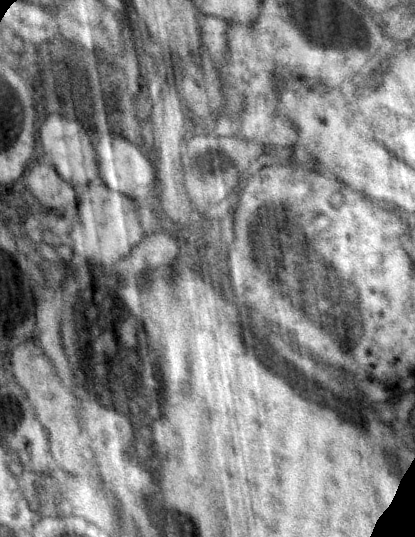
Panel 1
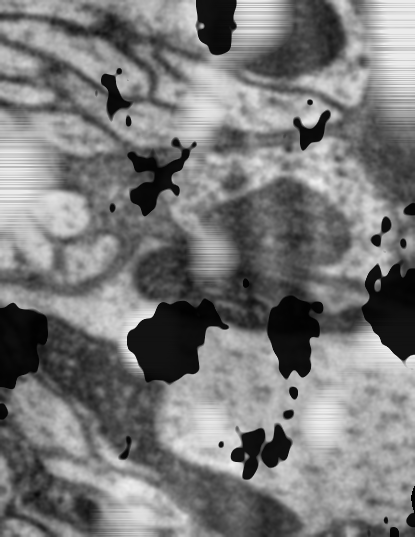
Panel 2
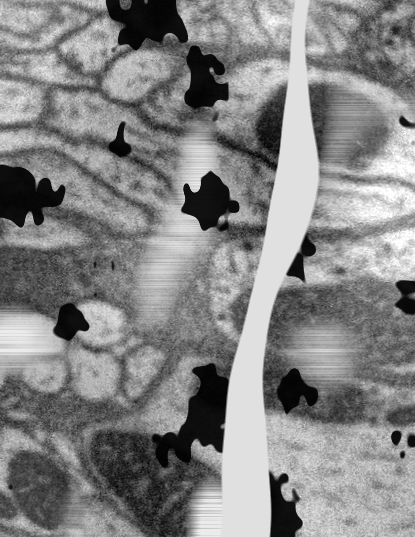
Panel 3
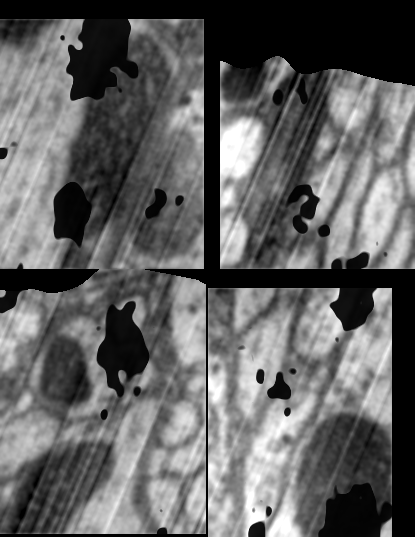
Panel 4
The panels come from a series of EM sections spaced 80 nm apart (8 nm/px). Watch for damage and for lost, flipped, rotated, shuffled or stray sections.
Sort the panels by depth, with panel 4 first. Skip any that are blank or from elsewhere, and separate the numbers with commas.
4, 2, 3, 1

